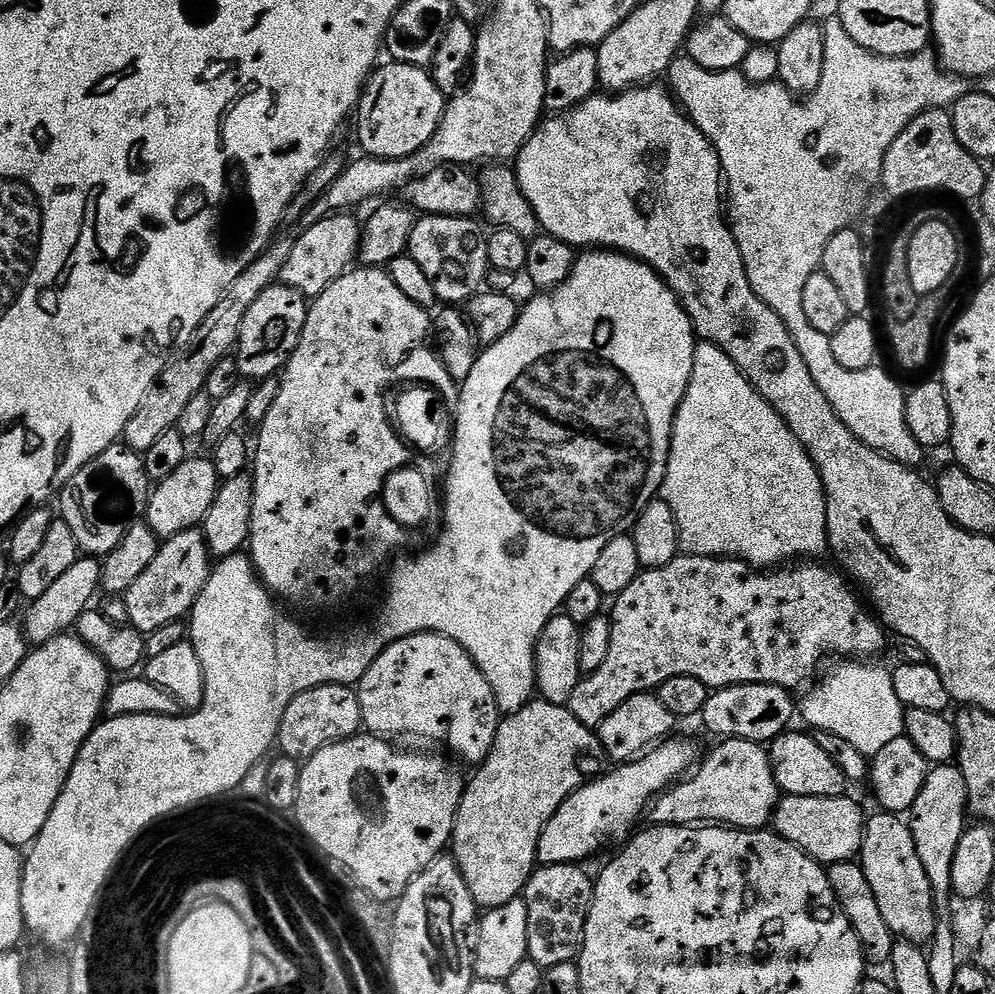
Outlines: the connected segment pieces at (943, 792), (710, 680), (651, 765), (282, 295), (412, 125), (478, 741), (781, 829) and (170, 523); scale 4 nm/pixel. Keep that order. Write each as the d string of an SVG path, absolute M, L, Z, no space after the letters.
M932 766L928 769L928 777L918 794L918 798L910 809L910 827L914 846L918 850L918 858L922 858L922 870L926 870L926 878L930 878L932 898L937 909L944 910L948 899L954 893L950 882L950 866L954 862L954 850L962 838L966 827L966 797L964 779L956 766Z
M687 554L677 555L675 560L670 561L666 566L661 568L650 568L641 571L640 575L622 590L619 596L611 601L612 612L610 611L610 640L606 650L606 658L600 666L593 672L587 673L570 694L567 702L567 709L578 722L582 722L586 727L596 730L599 729L600 723L622 702L626 702L631 696L637 696L640 692L651 693L666 678L675 676L689 676L698 678L709 690L718 688L729 688L735 684L773 684L779 688L796 690L799 684L807 685L812 675L816 672L816 667L820 664L823 656L836 656L832 658L876 658L884 648L885 629L881 621L877 619L871 611L864 612L860 604L856 604L856 596L848 589L849 581L845 579L839 571L831 572L828 568L816 564L820 562L800 562L797 568L788 568L792 566L780 566L775 570L754 570L753 565L745 564L742 560L735 558L717 558L715 556L689 556Z
M676 734L661 740L635 760L617 763L613 772L605 771L581 788L575 788L544 823L538 838L537 865L580 864L587 856L602 851L615 836L627 837L643 810L645 813L654 798L677 783L697 760L695 746Z
M273 282L262 290L242 318L240 335L234 349L237 373L252 382L264 380L267 376L275 377L296 349L302 326L306 322L308 306L309 301L302 293L285 284Z
M381 63L368 77L354 113L357 142L367 155L385 162L401 160L422 150L434 138L446 103L445 92L438 90L428 68L387 63Z
M415 632L384 647L360 679L356 697L362 710L362 725L369 733L380 738L421 736L424 740L445 744L458 759L471 766L484 763L496 736L496 726L502 719L490 690L490 682L486 682L482 670L478 670L470 654L466 654L458 642L446 638L441 632Z
M781 795L772 813L771 827L776 835L798 846L811 860L831 866L847 860L855 861L860 855L866 812L850 798L842 796L790 796Z
M193 455L184 460L180 466L168 478L159 481L151 489L146 505L146 523L148 529L157 538L167 538L174 534L180 534L182 530L200 528L204 523L206 510L216 497L216 487L212 484L212 475L216 468L212 465L211 459Z

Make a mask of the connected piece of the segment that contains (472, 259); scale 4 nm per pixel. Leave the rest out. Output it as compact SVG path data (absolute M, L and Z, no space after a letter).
M421 215L412 227L407 255L422 266L426 278L434 285L437 301L448 306L460 306L485 287L488 267L485 233L480 233L475 219L466 216Z

